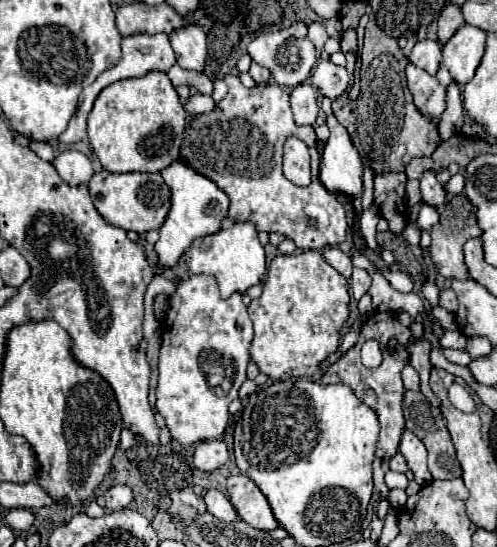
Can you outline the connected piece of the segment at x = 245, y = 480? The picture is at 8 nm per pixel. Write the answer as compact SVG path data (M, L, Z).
M245 474L231 476L227 480L227 492L239 518L245 520L249 526L259 528L259 530L279 528L279 522L275 520L267 498L249 476Z

